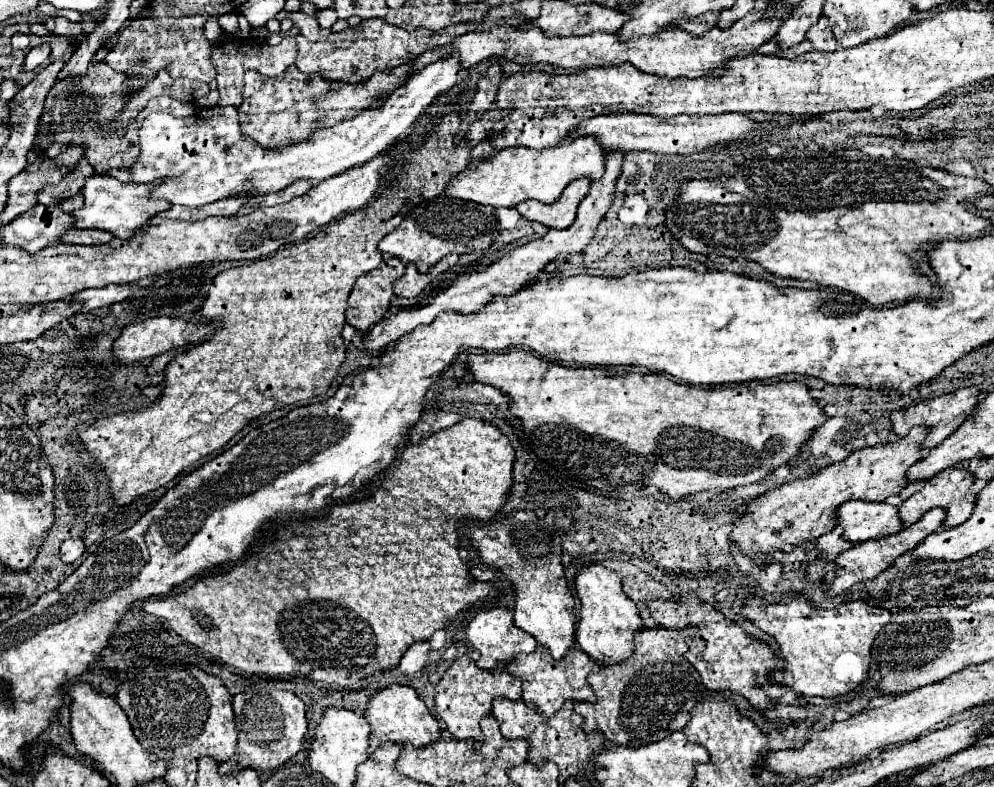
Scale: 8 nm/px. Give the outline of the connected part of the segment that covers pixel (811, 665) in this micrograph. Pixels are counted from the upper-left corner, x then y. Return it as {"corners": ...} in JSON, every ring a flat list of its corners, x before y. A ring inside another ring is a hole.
{"corners":[[788,594,780,604,766,604,760,598,748,598,742,616,770,634,780,646,784,668,772,674,772,682,788,686,798,694,820,698,844,696,868,678,872,644,878,632,890,622,888,610,868,606,862,600,844,602,832,610,816,610,798,594]]}

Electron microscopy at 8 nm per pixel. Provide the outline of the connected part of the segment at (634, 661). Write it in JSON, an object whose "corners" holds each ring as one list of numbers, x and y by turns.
{"corners":[[646,628,636,634,634,642,636,650,624,664,602,668,598,674,588,676,588,684,596,694,596,702,592,704,596,730,618,746,632,744,632,748,638,748,682,730,690,720,692,708,708,696,708,690,684,656,688,644,682,634,666,628]]}

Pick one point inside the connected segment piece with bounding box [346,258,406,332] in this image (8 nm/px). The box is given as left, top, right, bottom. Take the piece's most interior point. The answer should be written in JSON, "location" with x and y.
{"location":[370,299]}

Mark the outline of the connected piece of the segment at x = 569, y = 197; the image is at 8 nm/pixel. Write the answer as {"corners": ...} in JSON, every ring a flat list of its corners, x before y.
{"corners":[[576,180,576,184,568,184,564,196,556,200,556,204,542,204,536,200,526,200,516,206,520,216,532,222,540,222,548,228,568,228,574,218,582,198,588,194,590,180]]}

